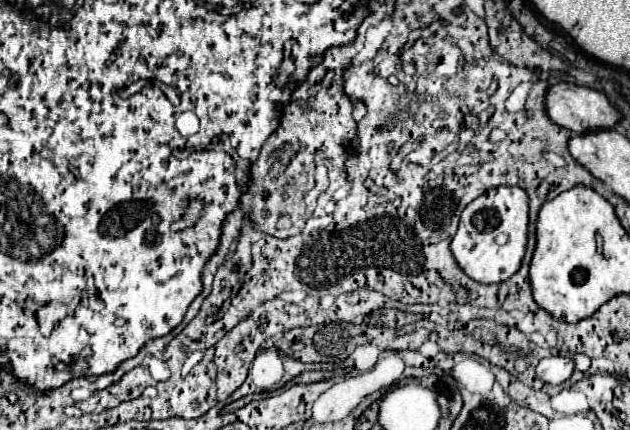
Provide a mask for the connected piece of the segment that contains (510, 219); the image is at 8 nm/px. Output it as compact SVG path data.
M497 186L469 202L461 214L451 252L459 268L475 282L499 284L511 278L523 260L529 224L529 196L519 186Z

